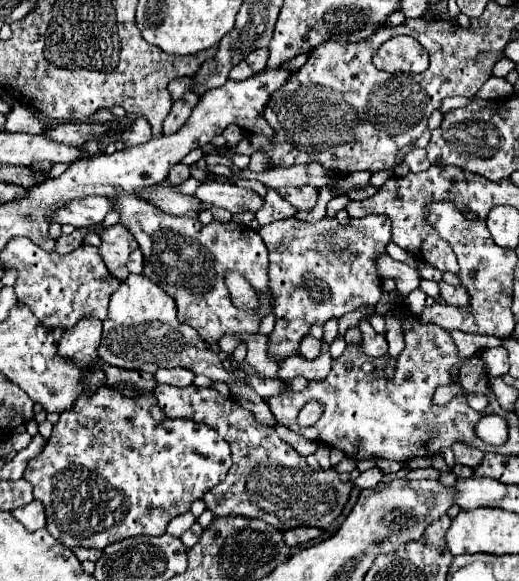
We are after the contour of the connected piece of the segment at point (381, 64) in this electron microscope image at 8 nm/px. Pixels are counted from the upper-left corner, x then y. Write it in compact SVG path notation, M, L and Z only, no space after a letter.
M393 37L385 41L373 55L373 63L381 71L421 73L429 67L427 51L413 37Z

